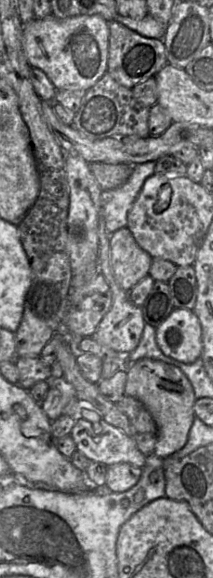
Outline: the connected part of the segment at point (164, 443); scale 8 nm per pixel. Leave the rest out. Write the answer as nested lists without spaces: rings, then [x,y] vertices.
[[[150,358],[133,362],[126,373],[125,395],[140,401],[157,424],[158,437],[154,455],[161,459],[172,456],[185,446],[196,417],[194,414],[196,398],[190,381],[178,367]]]

